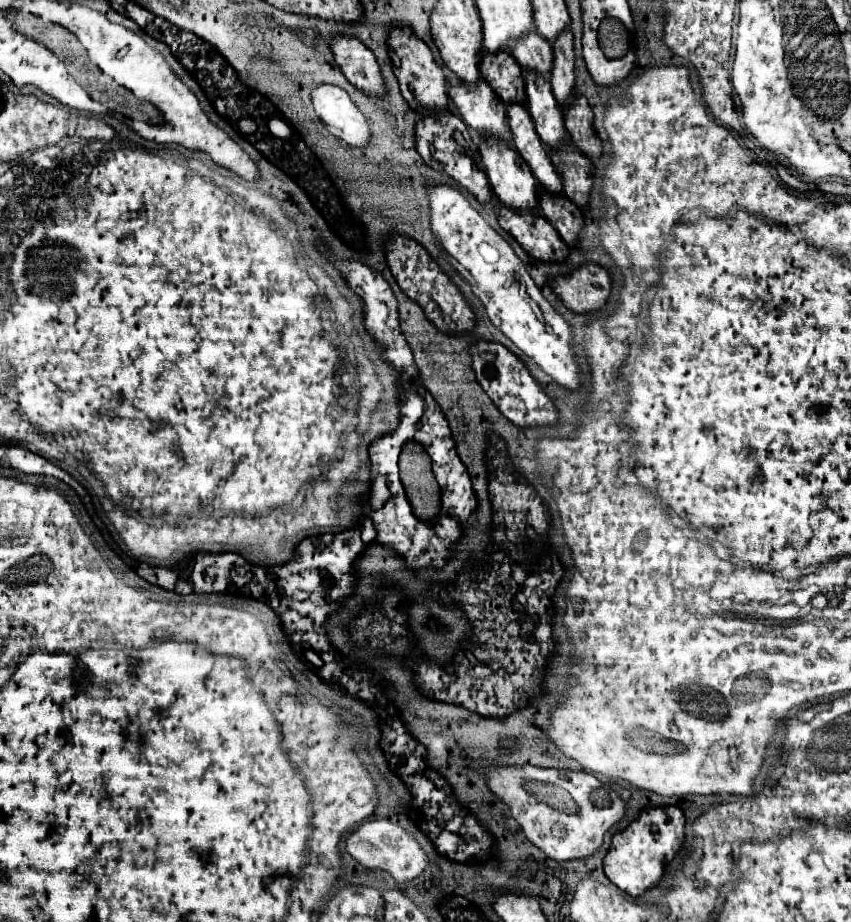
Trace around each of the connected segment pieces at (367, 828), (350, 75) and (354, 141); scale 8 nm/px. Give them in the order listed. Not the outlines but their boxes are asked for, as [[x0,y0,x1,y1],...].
[[345,820,429,882],[329,34,385,94],[311,84,369,146]]

